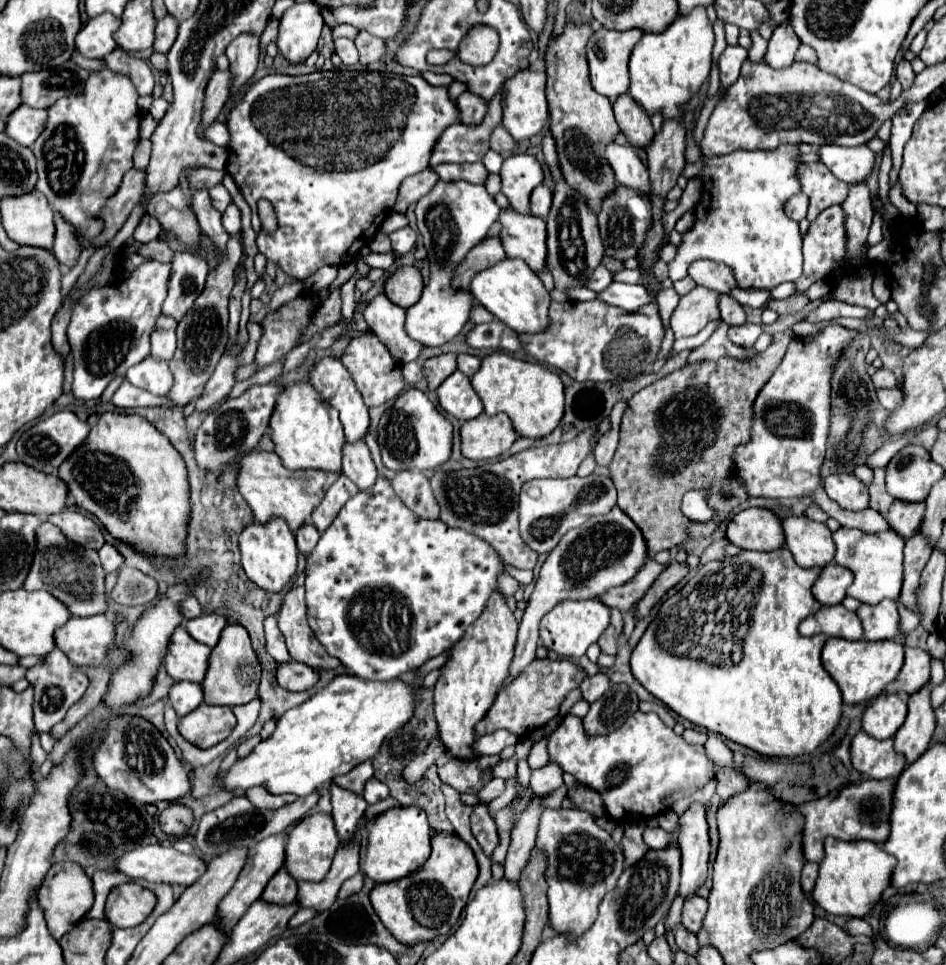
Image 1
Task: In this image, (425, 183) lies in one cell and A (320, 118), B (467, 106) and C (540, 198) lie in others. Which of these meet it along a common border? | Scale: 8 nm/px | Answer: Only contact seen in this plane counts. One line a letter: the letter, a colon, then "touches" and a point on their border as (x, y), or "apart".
A: touches (401, 184)
B: apart
C: apart

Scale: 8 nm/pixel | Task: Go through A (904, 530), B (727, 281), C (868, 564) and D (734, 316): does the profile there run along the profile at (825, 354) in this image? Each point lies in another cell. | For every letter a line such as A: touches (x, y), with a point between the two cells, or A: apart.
A: touches (888, 523)
B: apart
C: touches (863, 531)
D: apart

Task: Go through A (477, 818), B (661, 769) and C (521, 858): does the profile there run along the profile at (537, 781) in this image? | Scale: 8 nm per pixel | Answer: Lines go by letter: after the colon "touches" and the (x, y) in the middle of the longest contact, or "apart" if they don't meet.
A: apart
B: touches (557, 765)
C: touches (549, 792)

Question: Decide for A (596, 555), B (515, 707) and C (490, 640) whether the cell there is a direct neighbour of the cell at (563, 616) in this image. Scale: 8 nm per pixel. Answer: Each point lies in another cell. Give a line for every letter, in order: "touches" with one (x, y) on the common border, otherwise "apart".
A: touches (555, 605)
B: touches (569, 658)
C: apart

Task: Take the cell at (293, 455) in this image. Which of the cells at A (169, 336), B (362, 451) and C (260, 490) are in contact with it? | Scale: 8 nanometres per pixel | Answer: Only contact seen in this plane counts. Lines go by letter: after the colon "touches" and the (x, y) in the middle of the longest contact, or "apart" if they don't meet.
A: apart
B: touches (341, 455)
C: touches (302, 468)

